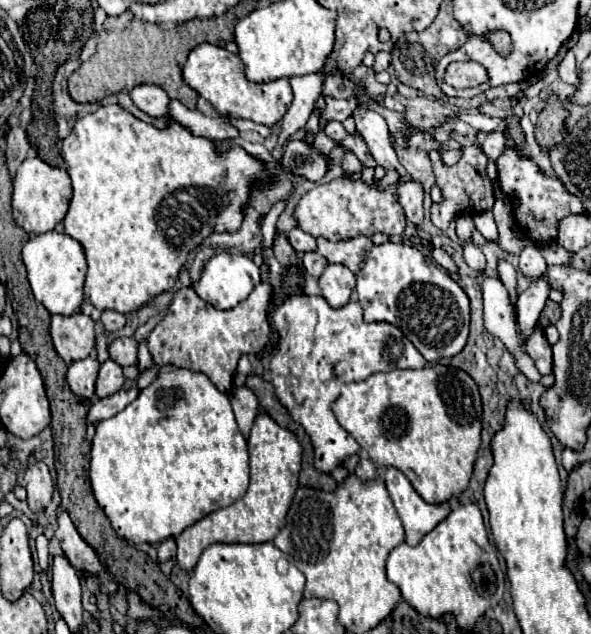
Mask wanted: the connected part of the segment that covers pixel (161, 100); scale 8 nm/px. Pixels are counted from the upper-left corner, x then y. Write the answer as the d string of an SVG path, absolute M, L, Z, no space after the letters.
M138 85L130 89L130 99L138 109L150 117L162 117L168 113L168 95L158 85Z

